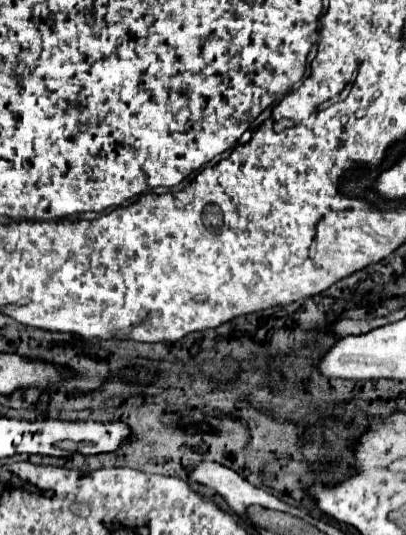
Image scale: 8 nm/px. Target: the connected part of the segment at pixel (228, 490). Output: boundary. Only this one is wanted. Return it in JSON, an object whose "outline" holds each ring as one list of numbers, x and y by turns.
{"outline":[[198,463,190,471,190,481,196,483,196,487,208,487,214,493,218,493,236,513,244,513,250,505,262,505,274,511,286,511,292,515,300,515,300,509,294,509,274,495,250,485,244,477,240,477,236,471,220,465,220,463]]}

